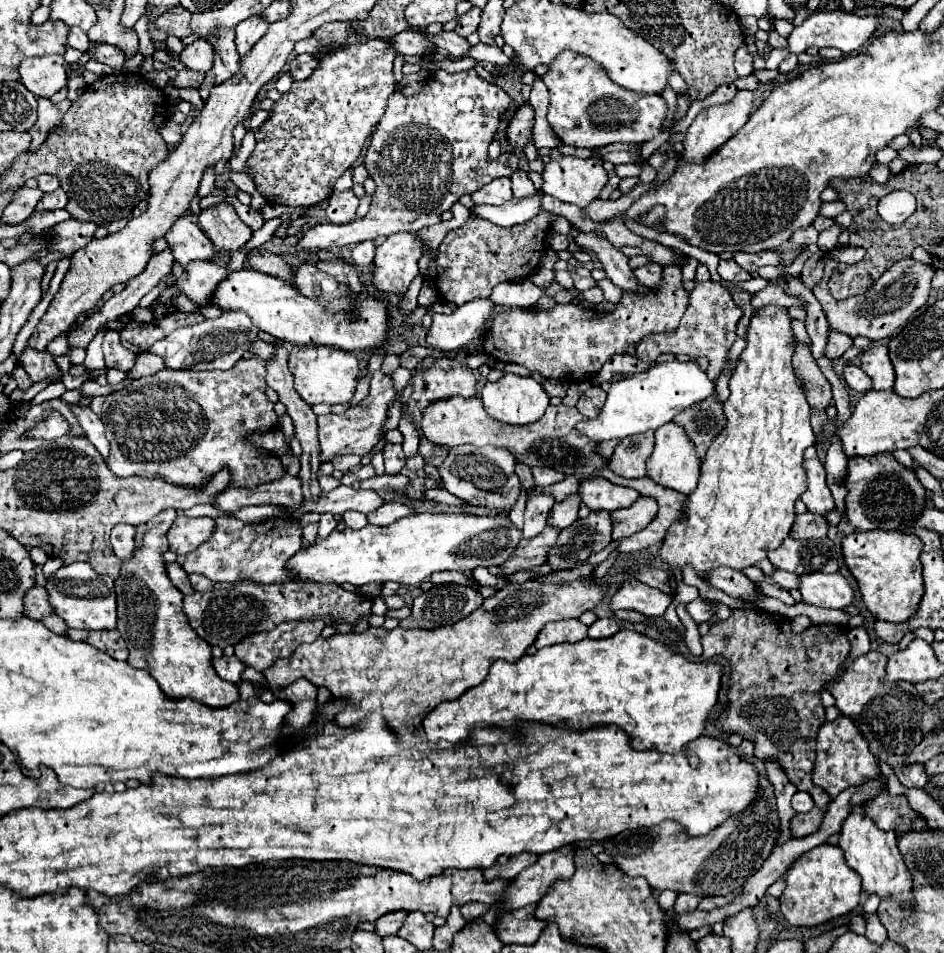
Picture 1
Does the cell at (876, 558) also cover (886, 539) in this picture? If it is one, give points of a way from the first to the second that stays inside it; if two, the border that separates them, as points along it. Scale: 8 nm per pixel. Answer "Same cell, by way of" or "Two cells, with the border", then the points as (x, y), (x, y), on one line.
Same cell, by way of (880, 549)

